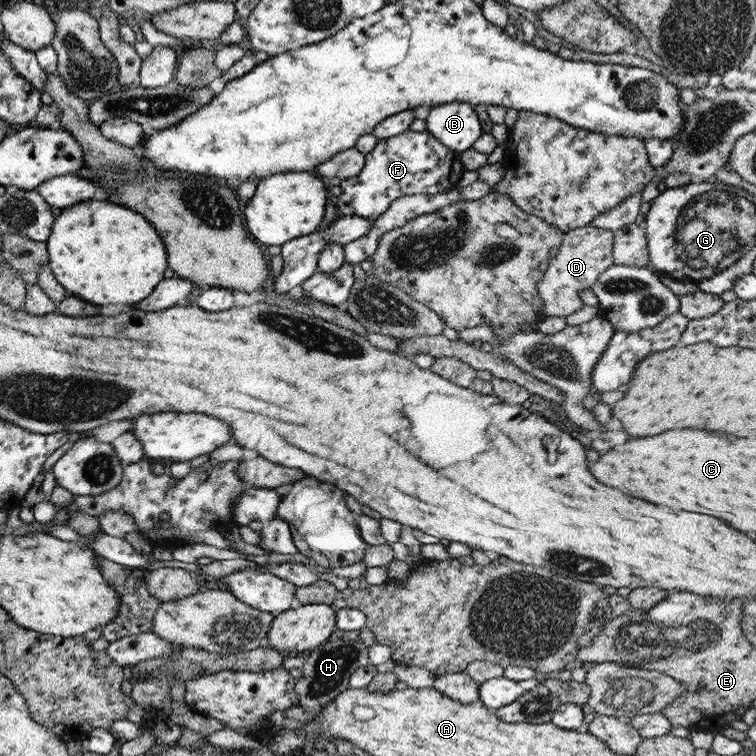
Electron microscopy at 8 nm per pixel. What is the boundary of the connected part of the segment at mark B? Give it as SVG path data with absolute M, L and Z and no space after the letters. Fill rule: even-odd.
M467 103L434 105L424 121L427 133L457 153L469 149L482 133L473 106Z

